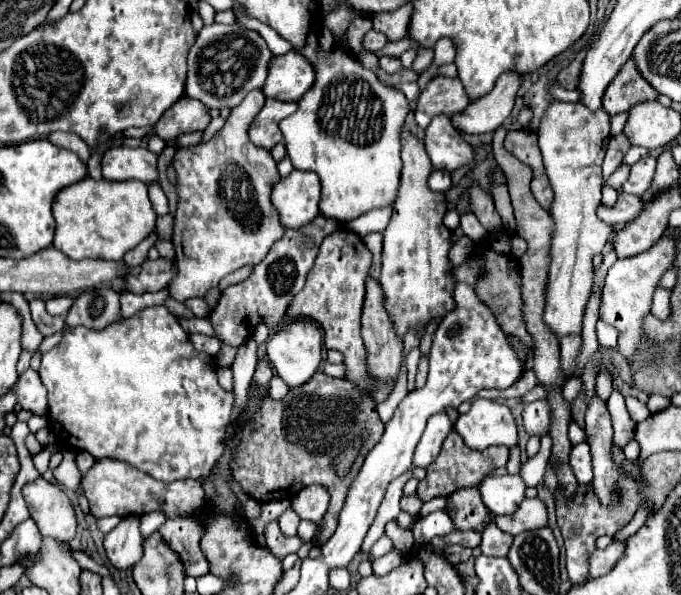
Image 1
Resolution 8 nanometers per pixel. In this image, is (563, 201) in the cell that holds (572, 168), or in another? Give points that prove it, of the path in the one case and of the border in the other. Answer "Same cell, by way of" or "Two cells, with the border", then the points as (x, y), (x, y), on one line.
Same cell, by way of (567, 185)

